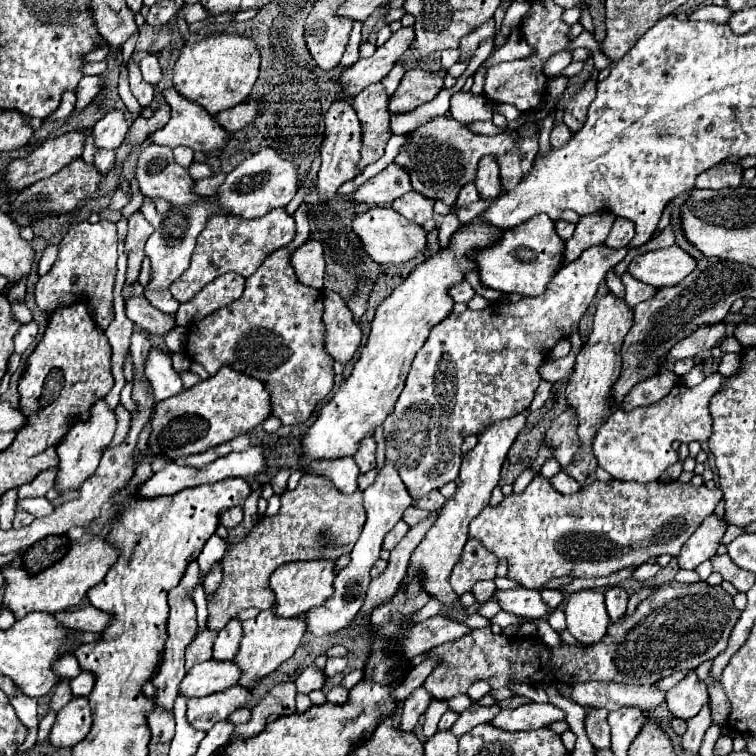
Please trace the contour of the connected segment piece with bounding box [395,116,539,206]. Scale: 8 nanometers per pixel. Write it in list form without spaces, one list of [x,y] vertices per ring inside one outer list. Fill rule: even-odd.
[[[437,116],[435,120],[431,120],[431,124],[423,124],[423,128],[417,128],[415,132],[411,132],[409,144],[399,152],[395,162],[407,168],[407,172],[411,174],[413,190],[421,192],[427,198],[443,200],[445,204],[453,206],[457,200],[457,192],[467,182],[475,180],[477,162],[481,156],[485,154],[499,156],[503,188],[511,190],[519,184],[519,180],[523,180],[527,170],[531,168],[531,164],[525,166],[525,158],[535,158],[537,152],[539,152],[537,138],[523,136],[519,146],[515,146],[513,138],[507,132],[497,134],[497,136],[481,136],[481,134],[473,134],[471,130],[467,130],[463,124],[459,124],[453,118]]]

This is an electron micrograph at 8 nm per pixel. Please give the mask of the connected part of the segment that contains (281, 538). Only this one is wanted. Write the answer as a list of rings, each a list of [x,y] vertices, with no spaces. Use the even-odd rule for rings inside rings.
[[[313,474],[301,476],[299,486],[295,490],[287,490],[281,496],[281,510],[275,516],[263,516],[241,542],[229,544],[221,560],[223,564],[221,586],[207,600],[209,602],[207,628],[219,632],[213,644],[213,658],[233,660],[235,654],[239,652],[239,644],[243,638],[243,622],[235,616],[241,610],[247,608],[269,610],[271,606],[275,606],[275,592],[269,588],[269,576],[279,566],[295,560],[321,560],[321,558],[337,560],[341,554],[353,550],[365,520],[367,514],[361,492],[345,496],[335,488],[331,480],[323,476]]]

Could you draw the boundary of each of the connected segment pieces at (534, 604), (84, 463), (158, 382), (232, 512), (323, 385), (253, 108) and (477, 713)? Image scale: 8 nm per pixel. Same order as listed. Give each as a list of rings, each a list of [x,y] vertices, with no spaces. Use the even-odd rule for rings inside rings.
[[[515,588],[515,590],[495,590],[497,602],[505,612],[527,616],[533,620],[549,616],[549,606],[541,598],[541,590],[527,590],[527,588]]]
[[[105,398],[97,400],[91,408],[89,408],[89,418],[87,420],[79,420],[75,418],[69,424],[67,434],[63,436],[63,440],[57,446],[57,456],[59,456],[59,474],[57,474],[57,490],[65,492],[65,490],[79,490],[81,484],[95,474],[99,460],[101,460],[101,450],[111,442],[113,434],[115,434],[115,426],[117,426],[117,418],[113,414],[113,410],[109,408],[109,404],[105,402]]]
[[[151,348],[149,356],[147,356],[145,374],[153,386],[157,402],[183,392],[183,382],[181,382],[179,374],[173,370],[169,356],[163,354],[159,348]]]
[[[235,506],[235,508],[229,508],[223,516],[221,516],[221,524],[231,530],[235,526],[239,526],[243,522],[243,508],[241,506]]]
[[[303,202],[295,212],[297,222],[297,236],[291,242],[291,246],[281,248],[275,252],[275,256],[267,256],[263,264],[257,268],[255,274],[251,274],[245,282],[245,292],[239,300],[231,302],[229,306],[223,306],[215,310],[211,316],[195,322],[189,326],[189,340],[185,344],[185,352],[191,360],[201,362],[209,376],[217,374],[221,366],[229,364],[239,372],[251,374],[255,378],[261,378],[271,392],[271,404],[273,414],[281,418],[283,424],[303,424],[313,414],[315,406],[331,392],[333,388],[333,358],[325,350],[325,326],[323,326],[323,292],[317,288],[309,288],[301,284],[295,276],[295,270],[291,266],[293,252],[303,246],[309,240],[311,224],[309,224],[309,206]]]
[[[249,100],[249,102],[243,102],[243,104],[235,106],[235,108],[229,108],[227,112],[217,114],[215,118],[219,120],[219,124],[225,130],[239,132],[239,130],[243,130],[247,124],[251,124],[255,120],[259,108],[261,108],[261,102],[259,100]]]
[[[473,704],[473,706],[467,708],[465,712],[461,712],[459,720],[451,726],[451,732],[453,732],[457,738],[461,738],[467,730],[475,728],[477,724],[481,724],[481,722],[491,722],[499,712],[501,712],[501,708],[497,708],[497,706],[479,706],[479,704]]]

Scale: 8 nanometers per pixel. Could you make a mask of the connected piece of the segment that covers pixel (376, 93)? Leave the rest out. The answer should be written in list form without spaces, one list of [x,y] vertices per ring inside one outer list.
[[[371,84],[353,98],[353,108],[361,120],[361,162],[359,170],[367,164],[377,162],[389,142],[391,124],[389,124],[389,96],[383,84]]]

